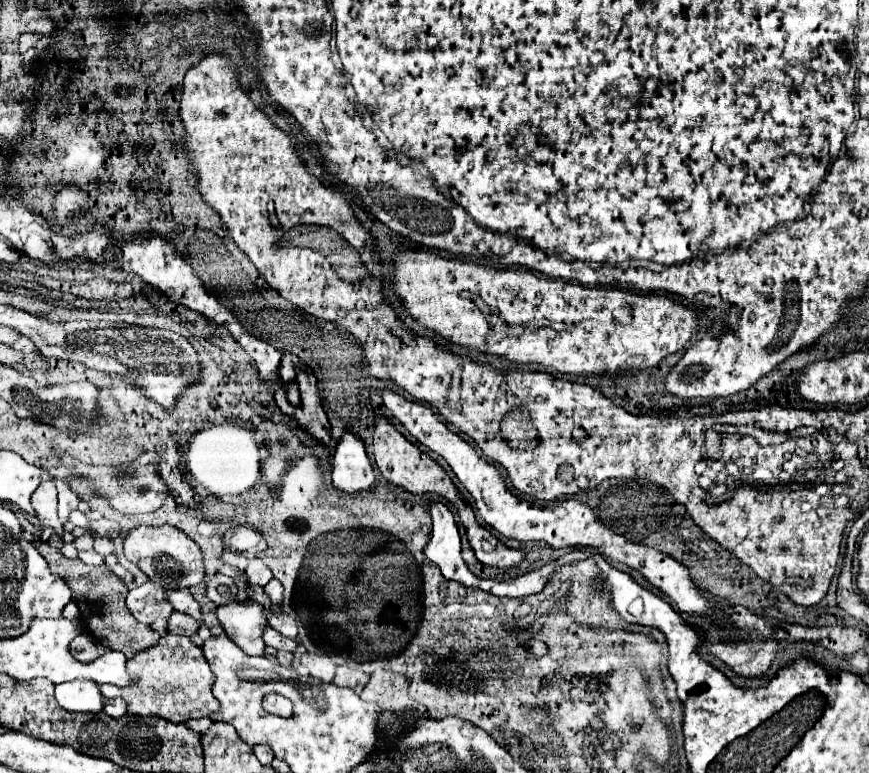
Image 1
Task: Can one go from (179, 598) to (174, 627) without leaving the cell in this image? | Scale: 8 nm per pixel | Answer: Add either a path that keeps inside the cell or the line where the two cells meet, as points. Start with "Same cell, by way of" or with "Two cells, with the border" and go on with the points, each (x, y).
Two cells, with the border (174, 612), (187, 614), (188, 616), (196, 618), (196, 620), (200, 622)

